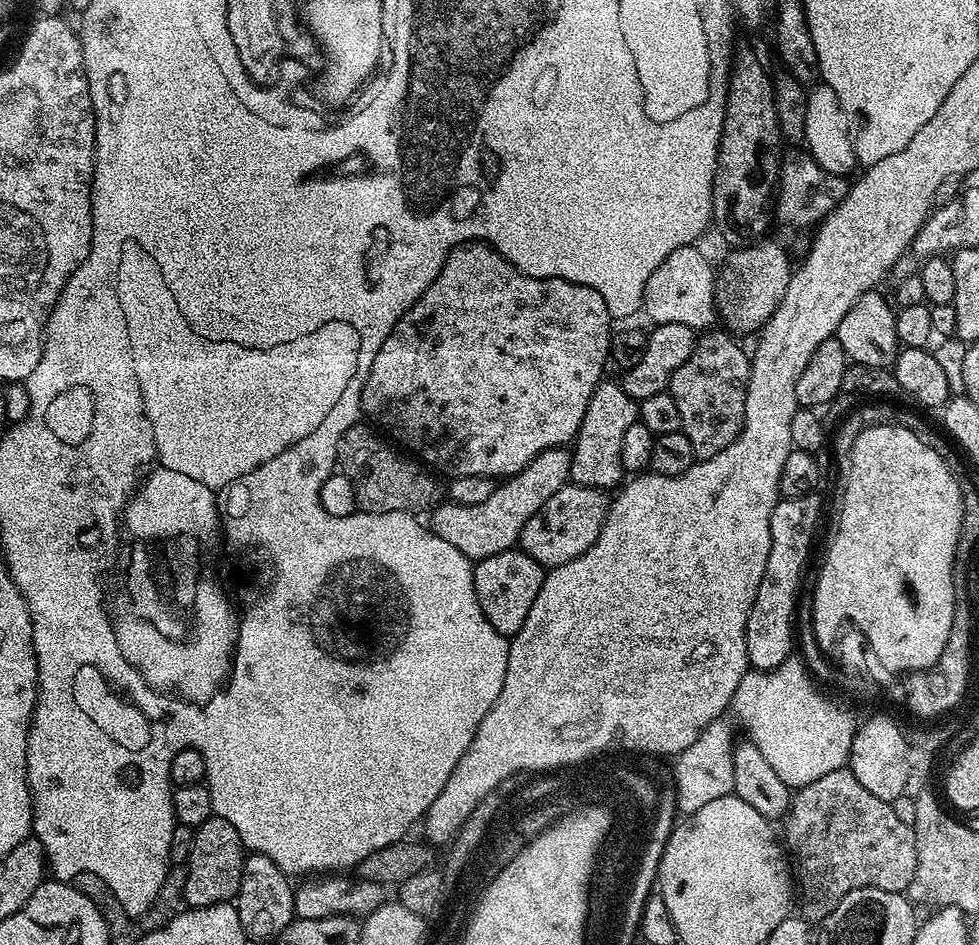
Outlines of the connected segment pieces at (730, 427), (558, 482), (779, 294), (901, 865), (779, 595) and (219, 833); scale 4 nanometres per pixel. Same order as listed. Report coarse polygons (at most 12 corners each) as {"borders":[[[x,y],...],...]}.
{"borders":[[[705,331],[666,389],[697,461],[738,438],[749,353]],[[551,448],[477,504],[441,503],[430,531],[479,562],[517,547],[572,474]],[[780,244],[728,256],[718,288],[727,331],[759,333],[790,286]],[[851,767],[793,795],[782,840],[798,912],[904,894],[913,825]],[[819,495],[776,501],[770,558],[746,622],[757,672],[792,655]],[[214,814],[193,831],[183,903],[235,901],[246,847]]]}

